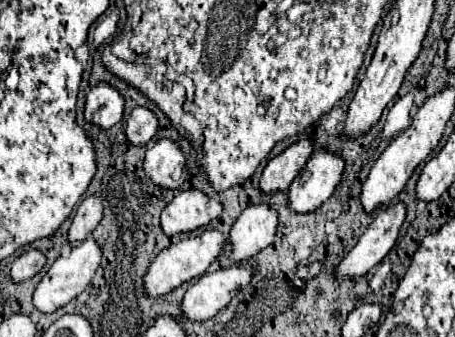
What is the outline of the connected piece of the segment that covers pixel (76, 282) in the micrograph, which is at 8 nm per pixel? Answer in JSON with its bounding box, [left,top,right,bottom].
[33,237,101,313]

